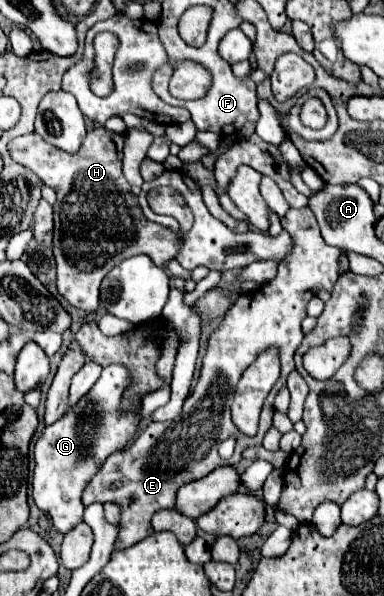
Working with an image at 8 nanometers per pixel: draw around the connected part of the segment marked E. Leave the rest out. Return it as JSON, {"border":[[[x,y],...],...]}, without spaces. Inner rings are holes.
{"border":[[[308,206],[298,210],[290,208],[282,218],[282,228],[288,230],[294,238],[292,254],[278,264],[278,276],[272,282],[264,284],[262,290],[256,290],[254,294],[242,294],[224,316],[220,328],[210,336],[208,352],[202,362],[202,378],[184,400],[182,414],[172,422],[152,422],[138,436],[138,440],[134,440],[132,446],[118,450],[110,458],[106,458],[106,462],[98,468],[94,478],[84,488],[82,503],[85,507],[93,502],[106,500],[120,506],[120,534],[116,538],[114,550],[130,548],[150,536],[154,532],[150,524],[152,514],[164,508],[174,508],[176,492],[182,484],[204,478],[212,470],[226,464],[226,460],[222,462],[222,458],[218,456],[218,442],[222,442],[230,434],[236,434],[236,452],[228,460],[228,466],[234,466],[240,462],[242,450],[262,444],[264,434],[268,432],[268,428],[272,428],[272,402],[278,390],[286,386],[288,374],[294,370],[292,356],[304,336],[300,324],[306,318],[306,302],[320,290],[320,286],[334,288],[334,282],[340,276],[338,270],[342,258],[342,252],[336,246],[326,246],[318,230],[318,222]],[[268,346],[276,346],[280,350],[282,374],[262,408],[256,436],[246,438],[246,434],[242,434],[232,424],[230,402],[242,370],[246,370],[254,362],[256,354],[260,354]]]}

